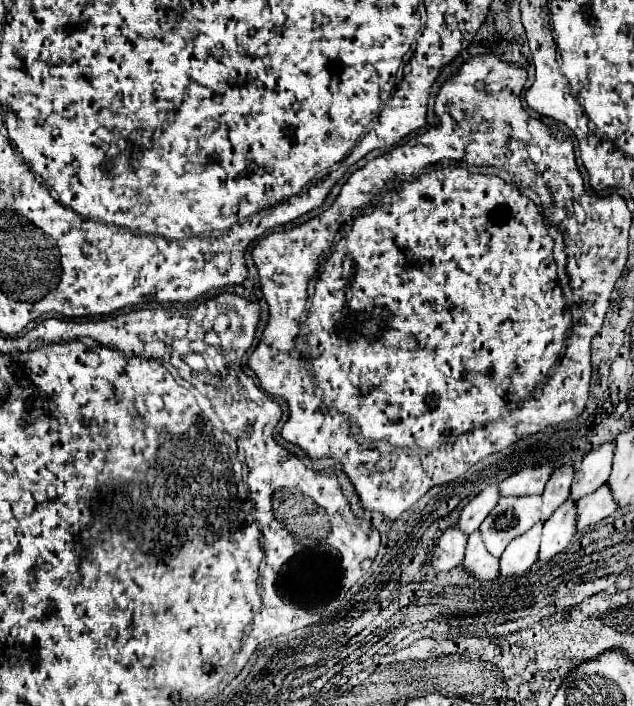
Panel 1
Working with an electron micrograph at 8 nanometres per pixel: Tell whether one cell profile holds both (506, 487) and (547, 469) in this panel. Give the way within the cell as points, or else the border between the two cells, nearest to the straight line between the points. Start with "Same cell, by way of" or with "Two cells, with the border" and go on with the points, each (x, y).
Same cell, by way of (527, 478)

